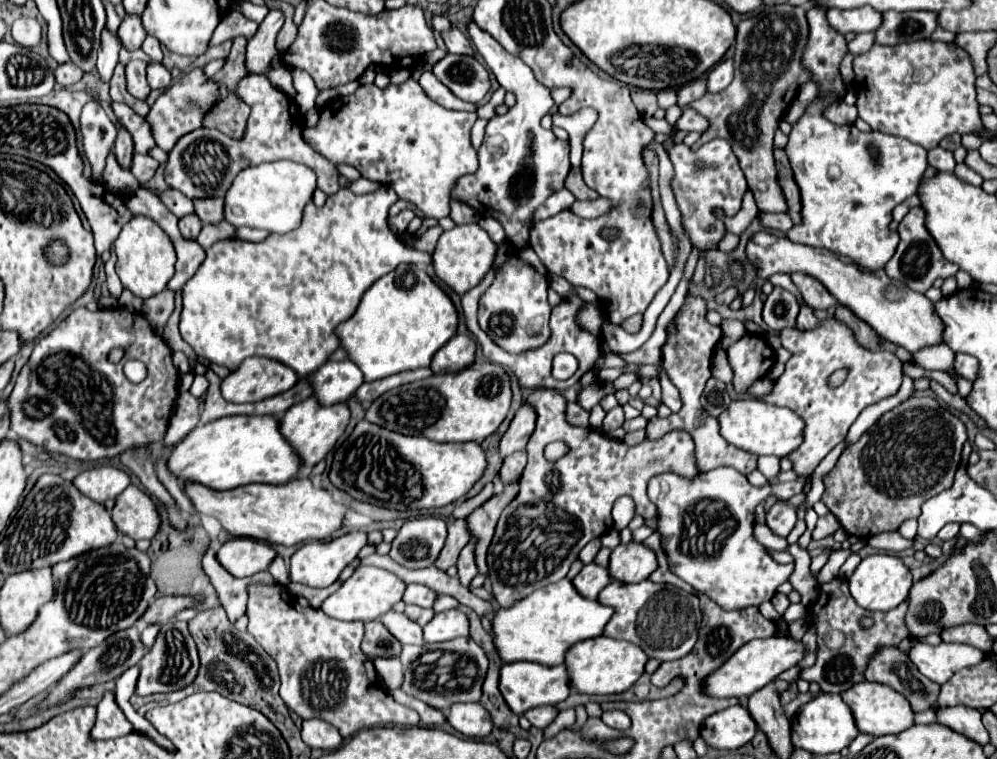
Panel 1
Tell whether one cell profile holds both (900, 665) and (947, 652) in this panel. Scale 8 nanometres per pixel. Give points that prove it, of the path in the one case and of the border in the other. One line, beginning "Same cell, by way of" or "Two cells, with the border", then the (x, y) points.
Two cells, with the border (908, 652), (912, 664), (915, 664), (916, 668), (925, 677), (938, 683), (940, 686)

